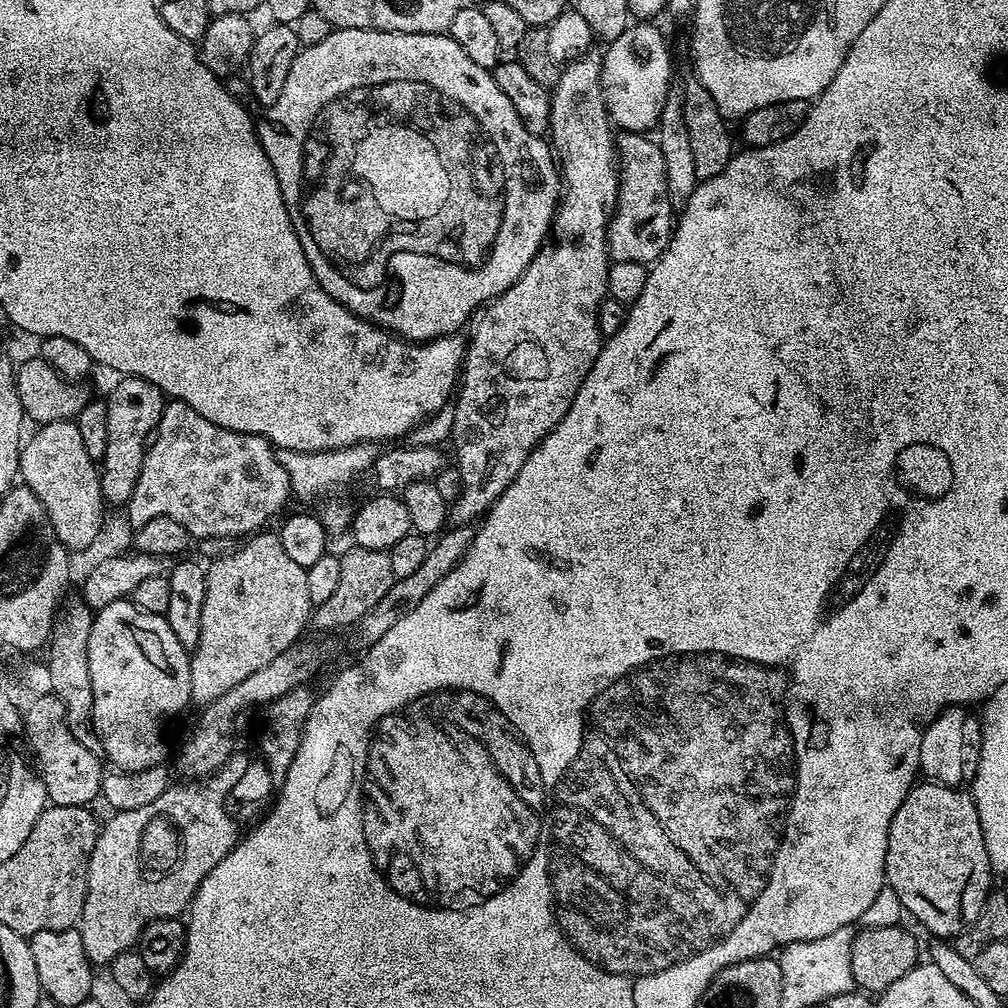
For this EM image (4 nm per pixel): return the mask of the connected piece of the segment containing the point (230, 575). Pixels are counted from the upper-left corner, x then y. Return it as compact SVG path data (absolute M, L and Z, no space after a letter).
M261 530L249 535L241 548L220 556L206 571L206 602L202 604L202 634L198 646L191 653L190 690L191 703L203 706L222 698L228 690L238 686L238 682L250 678L254 670L274 662L278 654L292 647L301 639L304 627L310 624L314 616L314 605L306 587L306 569L291 560L282 547L279 535L275 531Z

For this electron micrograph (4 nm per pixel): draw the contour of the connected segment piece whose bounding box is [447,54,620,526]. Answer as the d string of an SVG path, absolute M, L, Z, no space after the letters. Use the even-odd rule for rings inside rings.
M587 54L572 61L572 63L565 63L556 87L551 89L550 92L552 97L550 143L558 161L560 179L563 184L560 193L560 205L556 208L556 219L554 221L554 236L557 236L560 241L553 248L551 246L541 248L530 262L530 266L526 266L524 273L501 296L496 296L493 300L488 301L483 308L473 315L470 321L472 344L470 340L464 354L464 366L458 381L458 391L454 396L456 409L452 412L452 426L450 425L450 445L452 444L453 450L456 451L454 466L462 474L462 490L458 494L458 498L451 501L448 506L447 523L452 526L468 526L473 522L479 521L487 513L488 509L492 507L492 503L515 482L518 470L522 470L526 458L530 458L532 451L540 445L540 440L546 438L546 434L550 434L550 430L554 430L561 418L570 410L570 406L574 402L574 398L578 394L586 374L590 374L590 370L594 366L594 362L598 358L602 347L602 333L598 326L598 310L602 301L608 296L608 266L610 263L608 255L608 219L612 216L612 209L616 207L620 174L616 158L617 133L614 131L612 117L609 116L604 105L604 95L600 85L601 57L594 55Z

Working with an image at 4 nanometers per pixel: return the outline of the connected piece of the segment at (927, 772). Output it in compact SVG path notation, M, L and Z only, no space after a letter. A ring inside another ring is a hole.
M968 706L943 708L934 718L934 722L930 722L930 726L922 734L920 772L925 781L945 784L947 788L967 785L978 770L978 758L981 750L982 734L980 733L979 715ZM948 771L956 772L956 776L951 776Z

